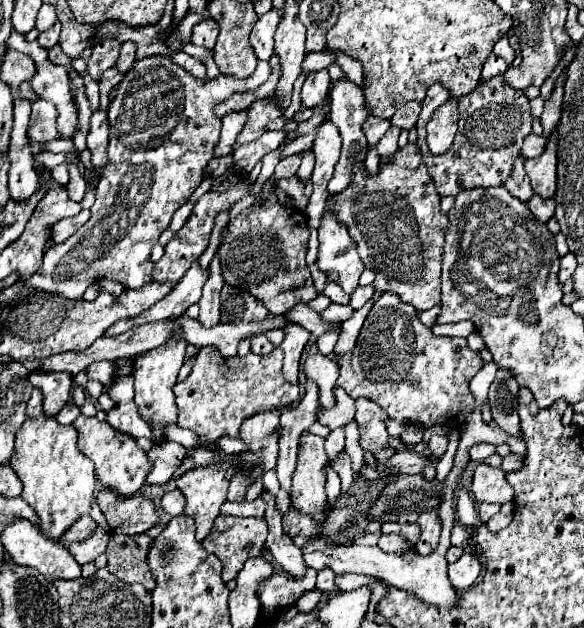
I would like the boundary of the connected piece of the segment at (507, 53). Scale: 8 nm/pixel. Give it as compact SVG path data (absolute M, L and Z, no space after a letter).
M503 37L503 39L501 39L497 45L495 45L495 51L493 51L493 53L495 53L497 57L503 57L503 59L507 61L507 65L511 67L513 55L511 55L511 47L509 47L509 45L505 45L505 43L507 43L507 37Z

